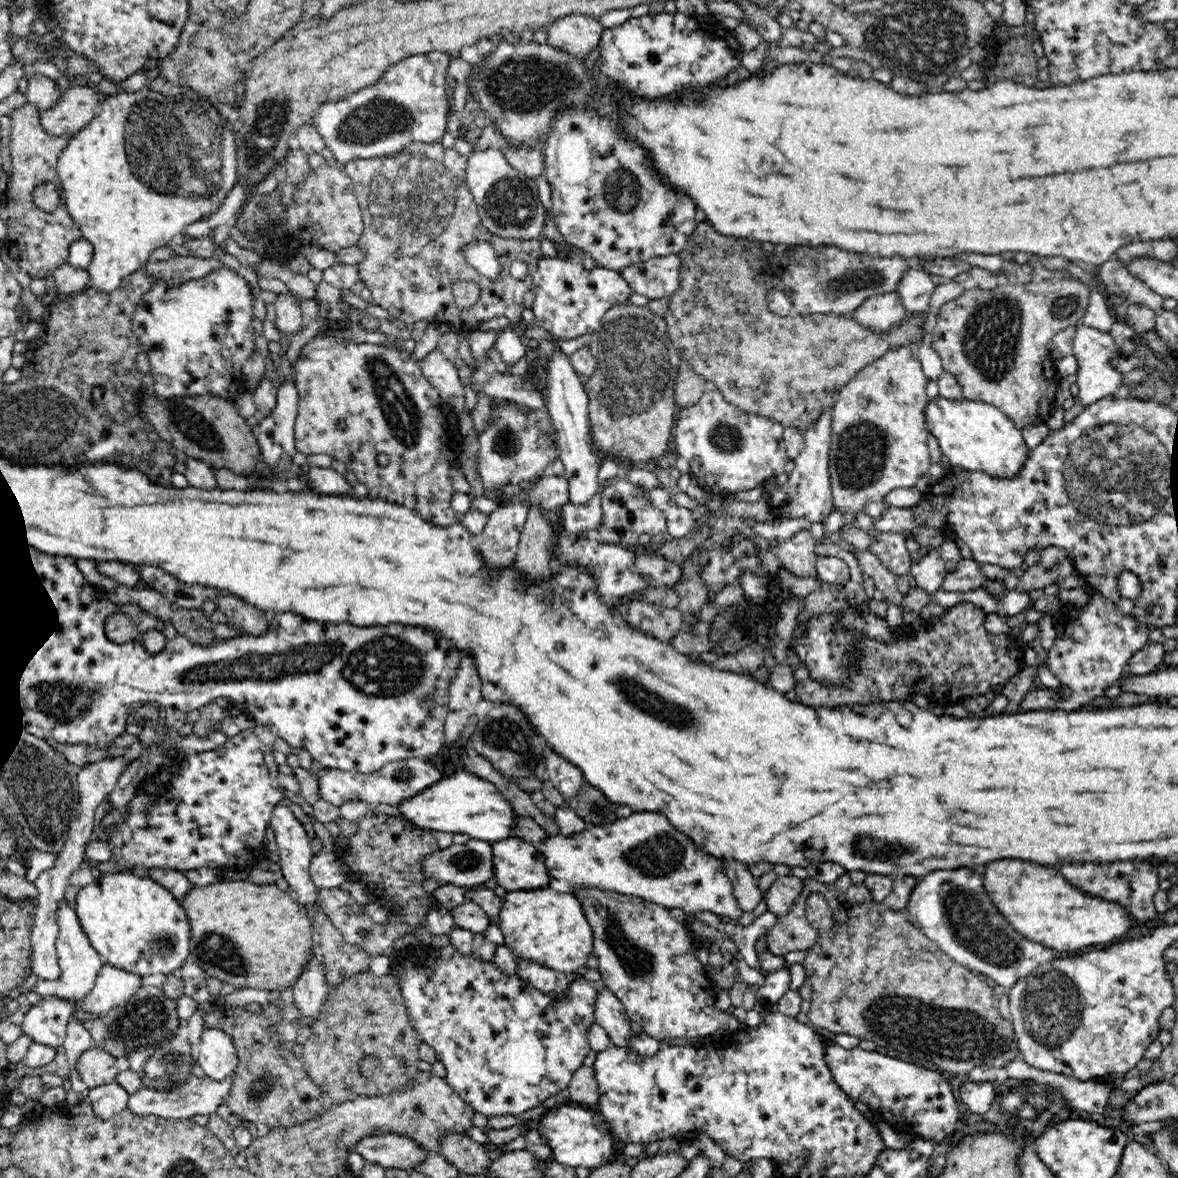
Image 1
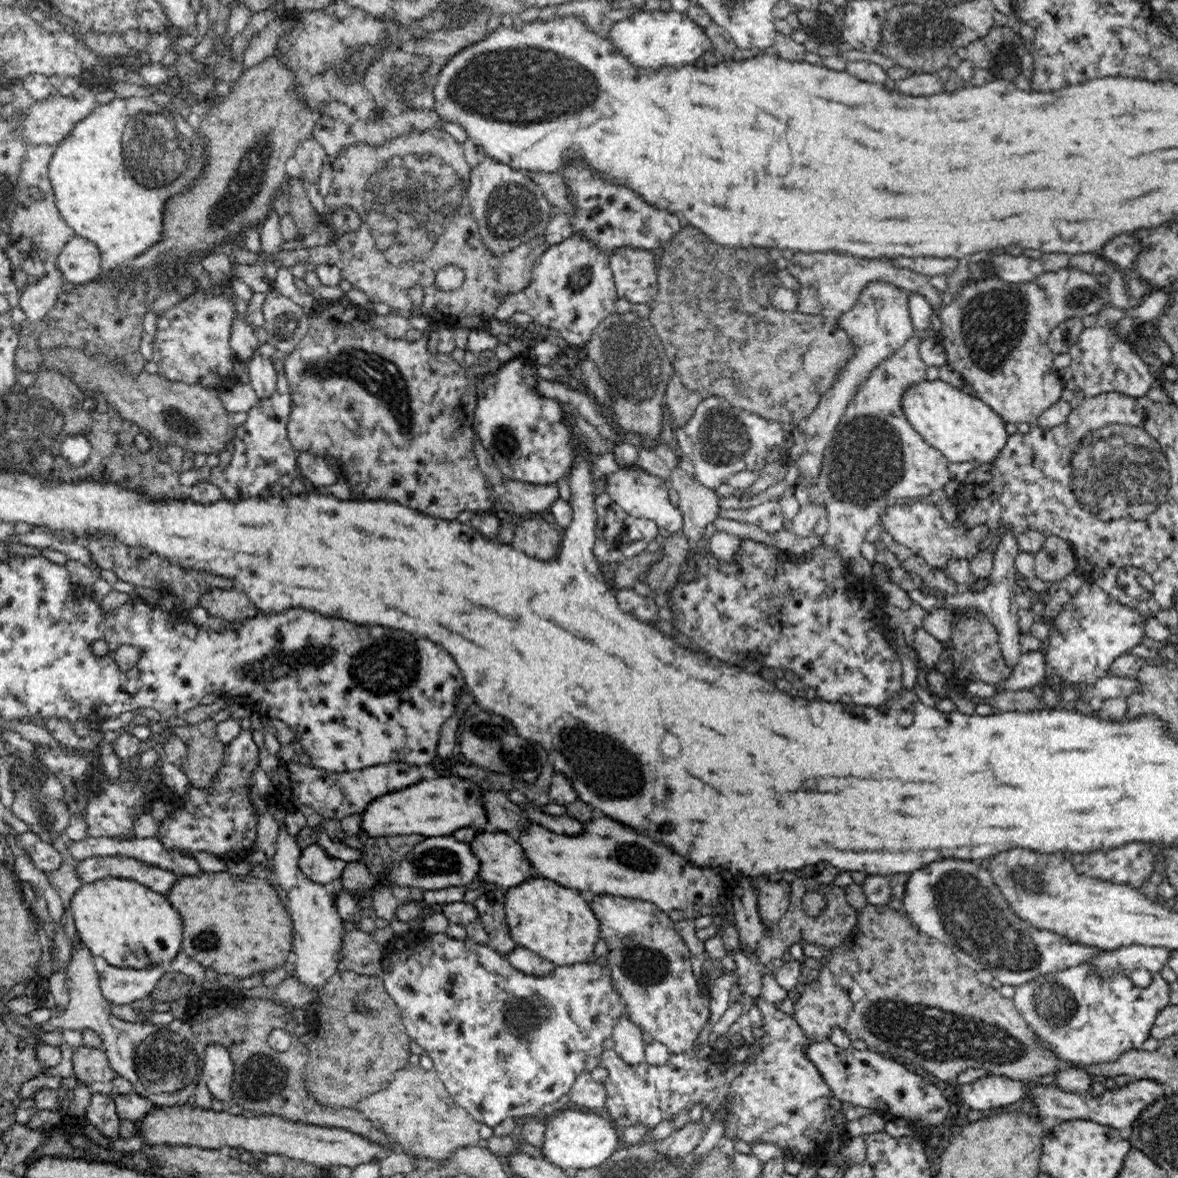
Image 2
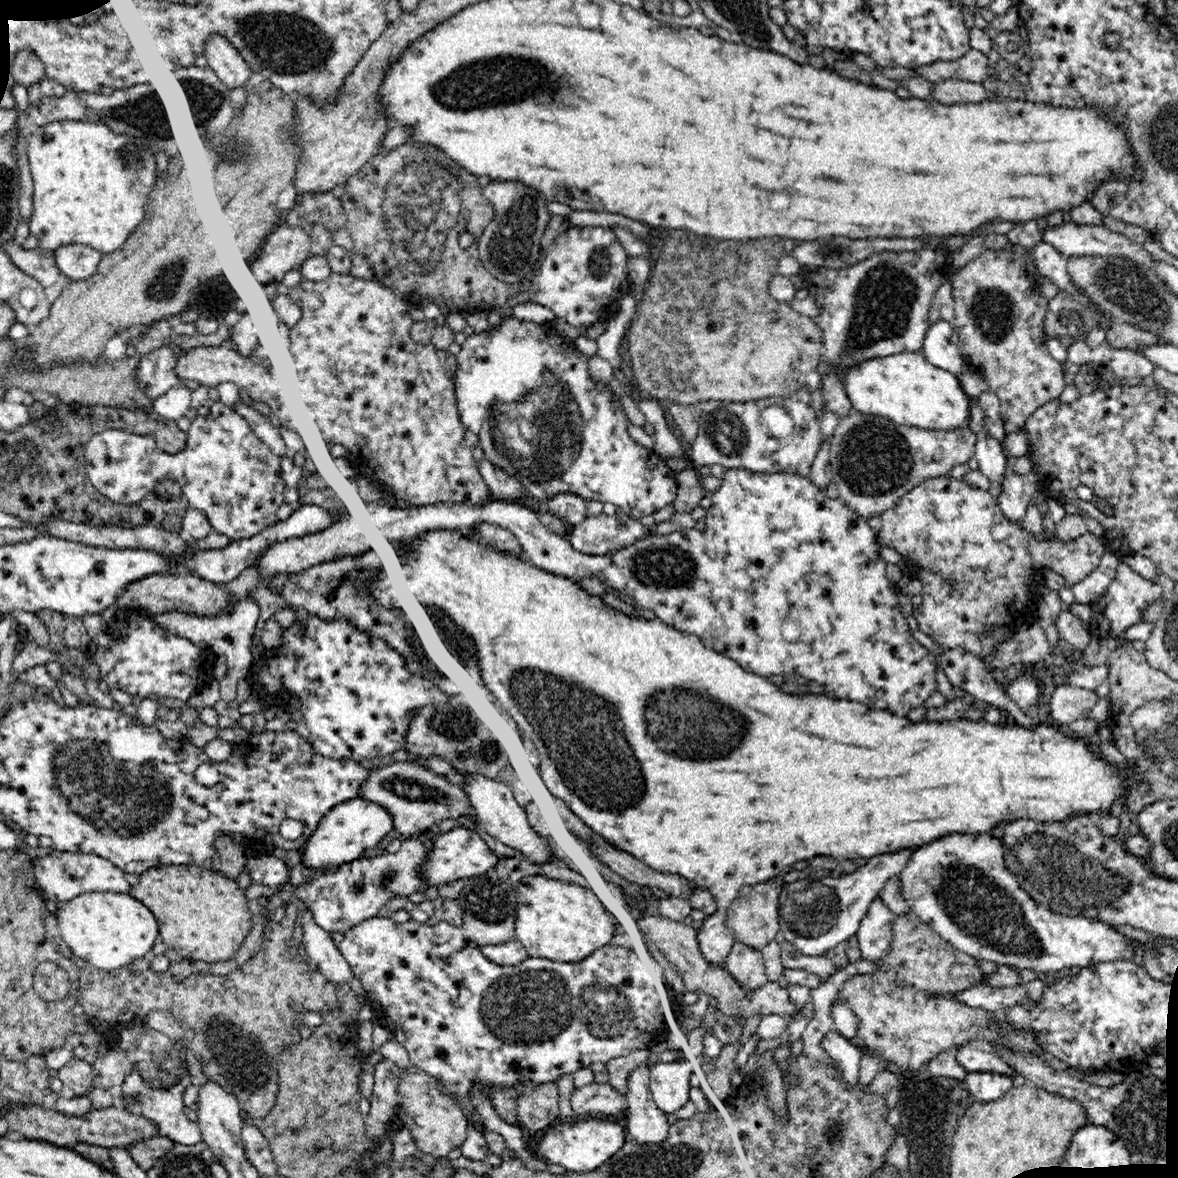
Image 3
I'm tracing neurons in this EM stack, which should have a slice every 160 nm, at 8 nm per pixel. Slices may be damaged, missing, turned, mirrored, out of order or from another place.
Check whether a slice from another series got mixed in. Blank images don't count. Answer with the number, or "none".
none

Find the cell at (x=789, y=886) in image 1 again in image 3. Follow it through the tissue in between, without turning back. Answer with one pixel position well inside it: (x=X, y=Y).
(x=755, y=917)

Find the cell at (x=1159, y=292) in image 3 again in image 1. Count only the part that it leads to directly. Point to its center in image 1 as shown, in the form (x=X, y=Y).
(x=996, y=341)

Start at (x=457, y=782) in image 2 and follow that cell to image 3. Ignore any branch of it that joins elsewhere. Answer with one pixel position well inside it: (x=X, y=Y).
(x=345, y=833)

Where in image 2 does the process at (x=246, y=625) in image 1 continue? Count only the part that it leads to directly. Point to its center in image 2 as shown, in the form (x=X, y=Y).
(x=229, y=604)

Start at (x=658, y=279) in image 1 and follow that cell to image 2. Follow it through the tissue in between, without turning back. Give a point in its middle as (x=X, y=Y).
(x=635, y=274)

